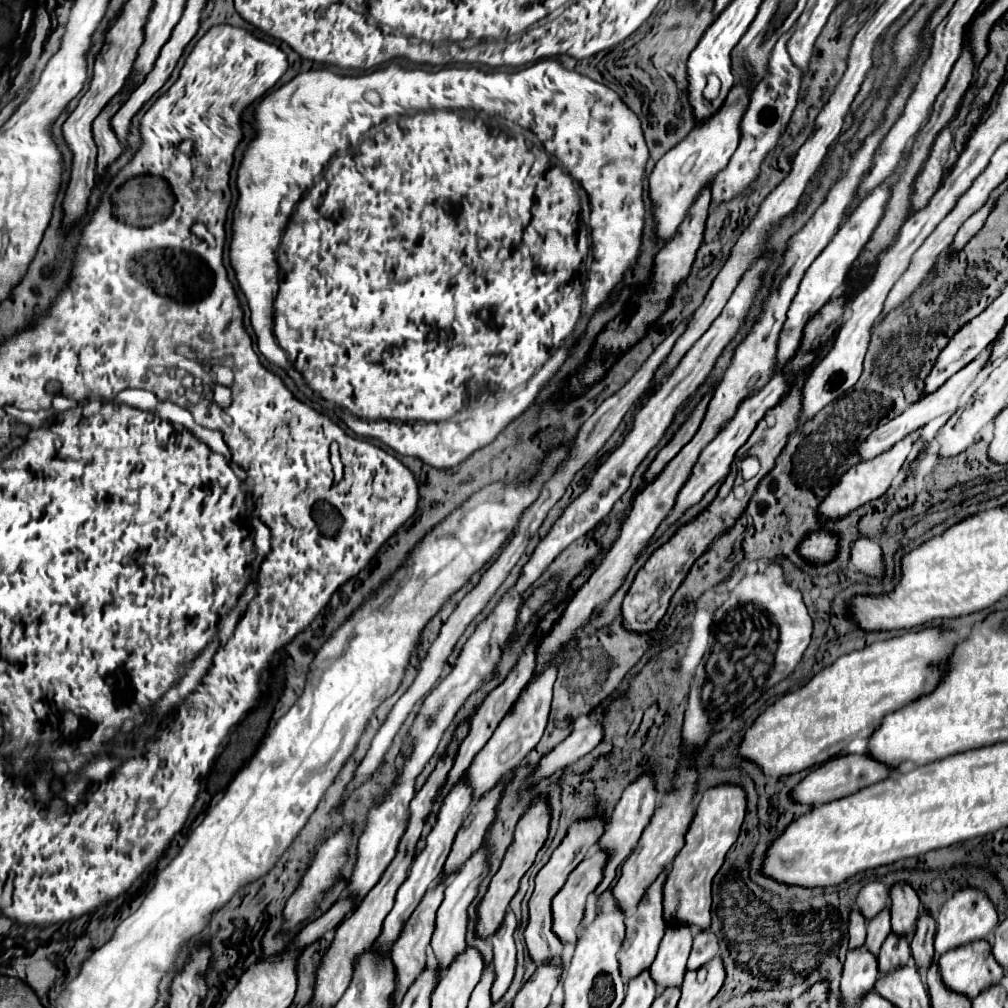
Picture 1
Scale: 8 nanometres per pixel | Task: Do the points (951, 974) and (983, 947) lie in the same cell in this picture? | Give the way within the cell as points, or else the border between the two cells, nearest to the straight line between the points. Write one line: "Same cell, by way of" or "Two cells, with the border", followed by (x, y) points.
Same cell, by way of (972, 975)

